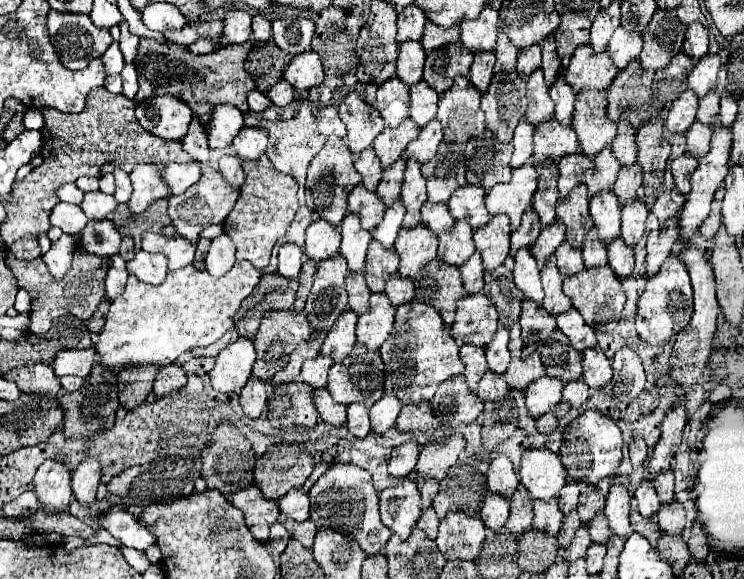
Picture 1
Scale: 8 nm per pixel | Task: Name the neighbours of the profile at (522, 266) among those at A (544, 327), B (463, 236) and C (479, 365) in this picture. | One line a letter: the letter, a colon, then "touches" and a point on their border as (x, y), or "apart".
A: touches (532, 300)
B: apart
C: apart

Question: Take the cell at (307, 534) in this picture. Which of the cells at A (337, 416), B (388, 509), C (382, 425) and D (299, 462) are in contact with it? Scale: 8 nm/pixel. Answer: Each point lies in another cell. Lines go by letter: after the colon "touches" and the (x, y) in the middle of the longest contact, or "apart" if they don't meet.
A: apart
B: apart
C: apart
D: apart

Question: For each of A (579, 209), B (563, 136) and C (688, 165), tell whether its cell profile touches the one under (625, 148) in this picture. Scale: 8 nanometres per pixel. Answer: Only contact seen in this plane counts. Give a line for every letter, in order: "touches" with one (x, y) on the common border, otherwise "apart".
A: apart
B: apart
C: apart

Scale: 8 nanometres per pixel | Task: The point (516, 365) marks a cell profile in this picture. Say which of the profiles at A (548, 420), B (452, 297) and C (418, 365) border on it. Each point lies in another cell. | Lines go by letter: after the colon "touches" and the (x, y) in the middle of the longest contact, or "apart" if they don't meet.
A: apart
B: apart
C: apart

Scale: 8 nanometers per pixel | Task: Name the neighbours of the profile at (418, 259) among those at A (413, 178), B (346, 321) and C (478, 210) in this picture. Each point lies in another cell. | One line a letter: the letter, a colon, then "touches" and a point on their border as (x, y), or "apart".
A: touches (411, 227)
B: apart
C: apart

